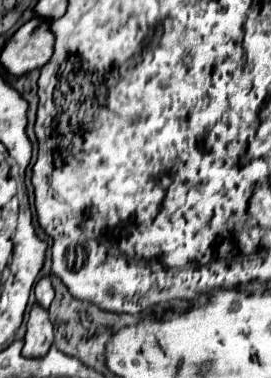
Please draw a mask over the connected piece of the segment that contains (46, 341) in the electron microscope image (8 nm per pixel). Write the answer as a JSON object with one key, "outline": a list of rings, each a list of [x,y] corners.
{"outline":[[[35,303],[29,311],[27,319],[27,333],[25,333],[25,347],[23,353],[27,357],[43,357],[53,343],[53,323],[45,307]]]}

